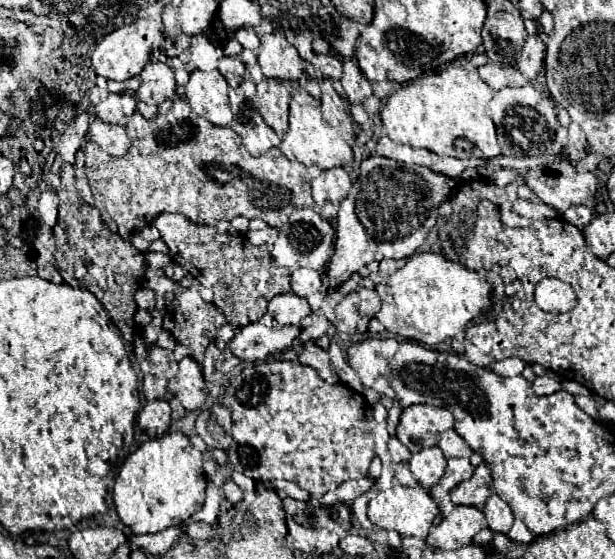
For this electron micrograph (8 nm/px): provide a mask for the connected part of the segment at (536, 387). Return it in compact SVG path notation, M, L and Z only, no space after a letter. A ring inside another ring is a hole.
M539 376L539 378L535 378L535 380L531 382L531 388L533 388L533 392L539 394L539 396L549 396L549 394L557 392L557 390L561 388L561 384L555 382L555 380L549 378L549 376Z

